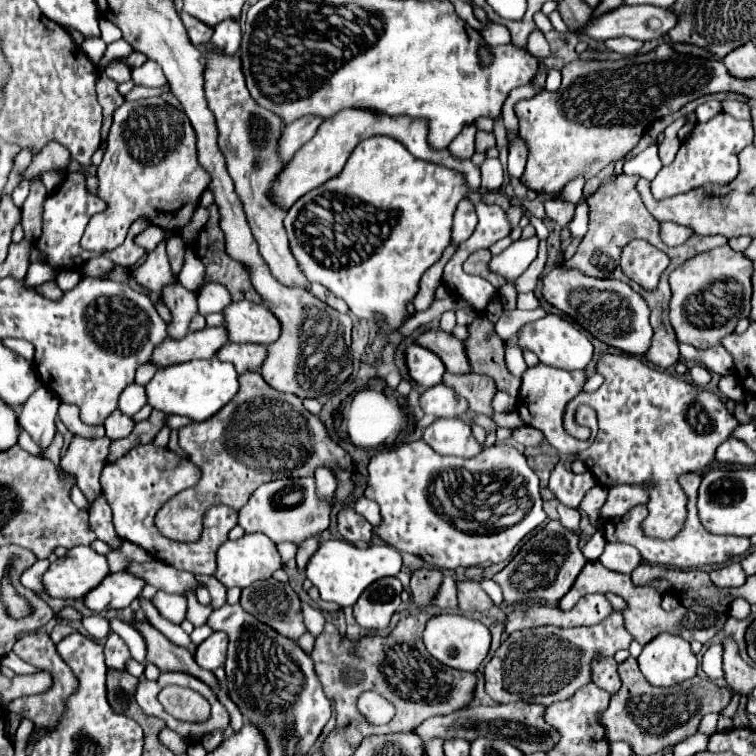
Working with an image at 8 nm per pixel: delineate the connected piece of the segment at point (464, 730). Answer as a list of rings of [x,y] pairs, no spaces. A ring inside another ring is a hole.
[[[526,702],[470,706],[470,708],[460,708],[448,716],[434,716],[432,720],[426,720],[426,724],[420,724],[416,732],[418,736],[422,736],[422,742],[428,742],[434,736],[440,736],[442,740],[448,740],[454,736],[464,738],[464,740],[476,740],[478,736],[490,736],[490,738],[502,738],[514,744],[524,754],[548,752],[550,748],[554,748],[554,742],[560,740],[560,734],[556,728],[544,722],[544,710],[546,706],[542,704],[526,704]]]

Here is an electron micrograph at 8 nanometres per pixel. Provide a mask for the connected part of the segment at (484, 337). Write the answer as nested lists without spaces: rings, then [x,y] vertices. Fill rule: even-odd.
[[[476,316],[468,326],[468,332],[466,352],[472,372],[490,376],[498,390],[516,396],[520,390],[520,378],[512,376],[504,364],[504,340],[494,332],[494,324],[486,316]]]

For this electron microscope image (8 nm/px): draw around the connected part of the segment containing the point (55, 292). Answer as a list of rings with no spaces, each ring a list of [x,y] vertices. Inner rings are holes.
[[[50,280],[50,282],[40,284],[40,286],[36,288],[36,292],[38,292],[40,296],[44,296],[44,298],[50,298],[50,300],[60,300],[60,298],[64,296],[64,292],[58,288],[56,280]]]

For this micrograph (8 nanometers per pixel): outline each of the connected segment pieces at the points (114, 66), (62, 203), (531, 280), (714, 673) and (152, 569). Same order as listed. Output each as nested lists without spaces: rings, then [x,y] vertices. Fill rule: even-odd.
[[[112,62],[112,64],[104,70],[104,74],[106,74],[108,78],[112,78],[114,82],[118,82],[118,84],[130,80],[130,70],[128,70],[124,64],[120,64],[120,62]]]
[[[70,172],[66,176],[66,180],[60,184],[60,188],[56,192],[52,192],[44,202],[42,234],[34,242],[34,246],[46,256],[46,264],[50,264],[54,270],[58,270],[58,268],[72,270],[72,268],[80,268],[88,258],[92,258],[94,254],[82,250],[80,238],[84,234],[84,226],[88,224],[88,220],[96,212],[102,212],[104,208],[106,208],[106,204],[98,196],[94,196],[86,190],[84,174]]]
[[[542,240],[540,242],[540,250],[538,250],[538,258],[534,264],[530,264],[530,268],[522,274],[522,278],[518,280],[518,288],[516,292],[522,294],[522,292],[532,292],[538,284],[538,280],[542,278],[542,272],[546,268],[546,262],[548,262],[548,250],[546,250],[546,242]]]
[[[710,644],[710,648],[702,656],[700,668],[704,670],[704,674],[710,680],[724,678],[724,670],[722,670],[722,644]]]
[[[150,560],[144,564],[130,564],[128,570],[138,572],[138,576],[146,576],[148,584],[168,594],[186,596],[188,592],[196,592],[202,586],[202,582],[194,578],[194,574],[170,568],[166,564],[158,564],[158,560]]]

